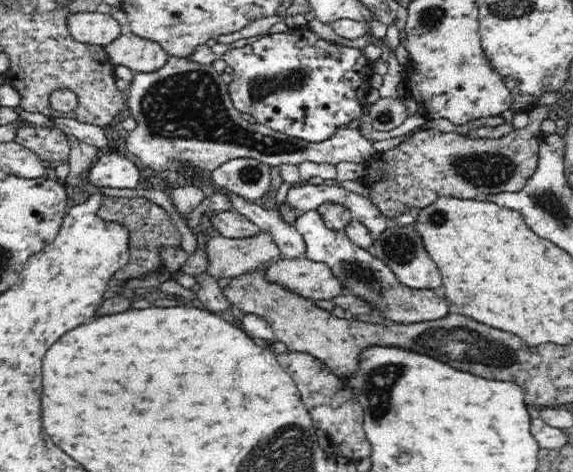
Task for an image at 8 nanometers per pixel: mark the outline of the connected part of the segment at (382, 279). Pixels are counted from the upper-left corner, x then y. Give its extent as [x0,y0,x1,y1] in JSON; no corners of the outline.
[295,210,451,325]

